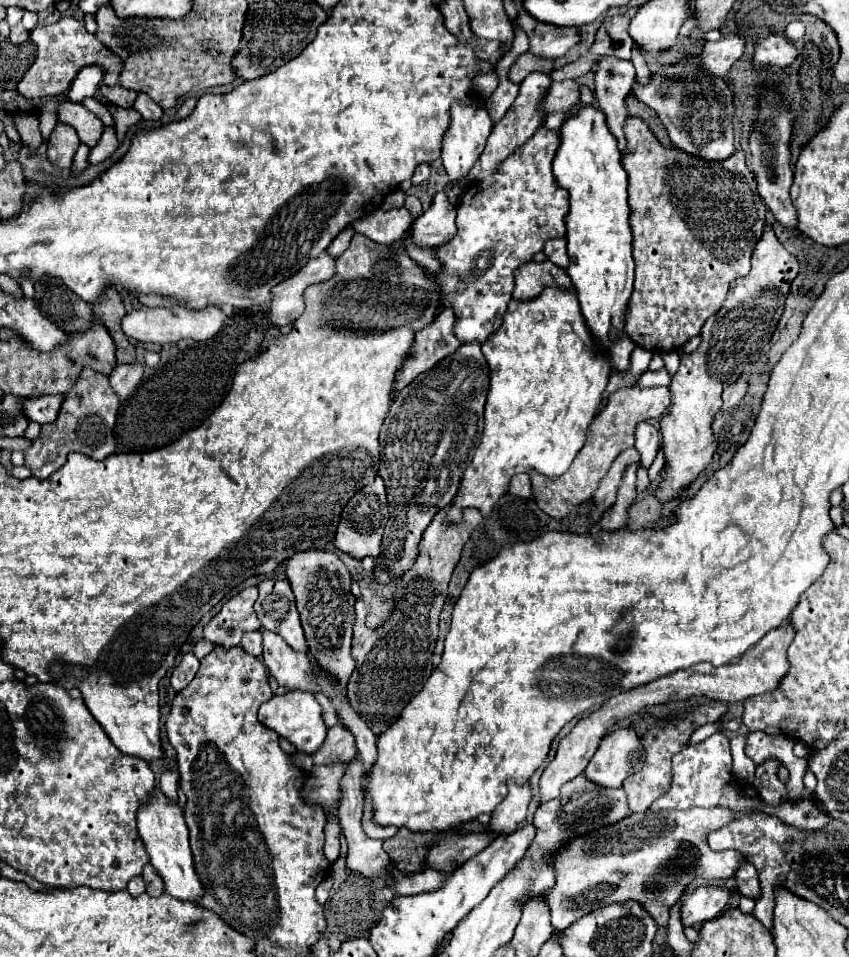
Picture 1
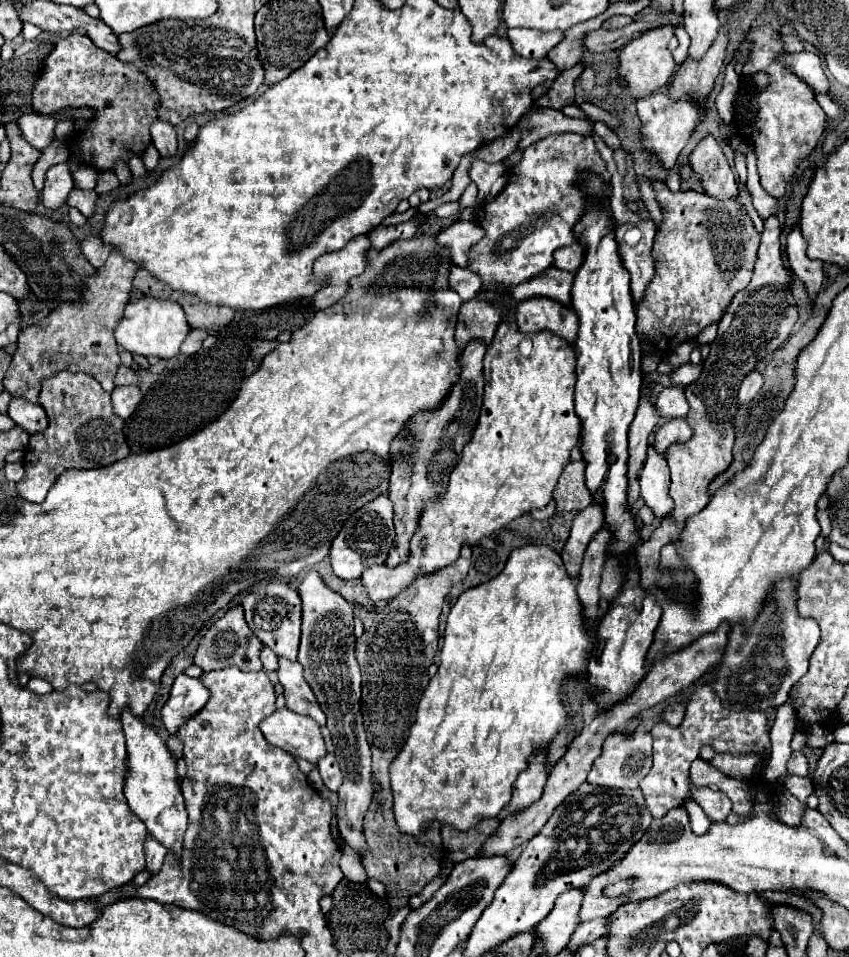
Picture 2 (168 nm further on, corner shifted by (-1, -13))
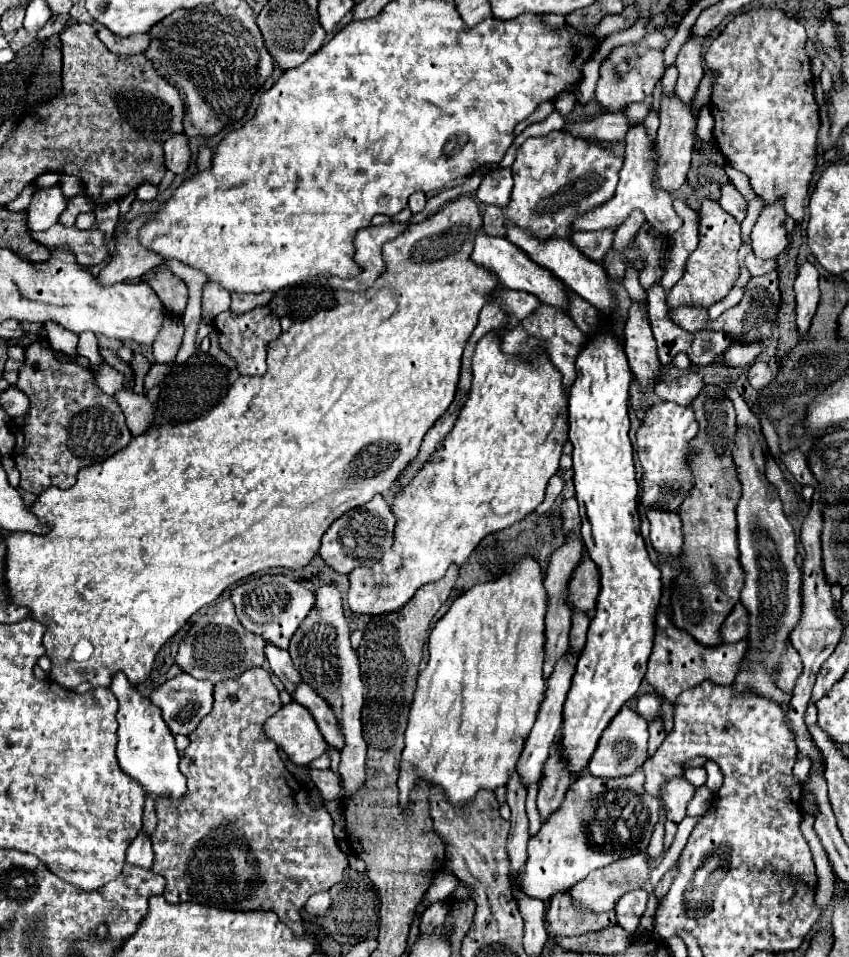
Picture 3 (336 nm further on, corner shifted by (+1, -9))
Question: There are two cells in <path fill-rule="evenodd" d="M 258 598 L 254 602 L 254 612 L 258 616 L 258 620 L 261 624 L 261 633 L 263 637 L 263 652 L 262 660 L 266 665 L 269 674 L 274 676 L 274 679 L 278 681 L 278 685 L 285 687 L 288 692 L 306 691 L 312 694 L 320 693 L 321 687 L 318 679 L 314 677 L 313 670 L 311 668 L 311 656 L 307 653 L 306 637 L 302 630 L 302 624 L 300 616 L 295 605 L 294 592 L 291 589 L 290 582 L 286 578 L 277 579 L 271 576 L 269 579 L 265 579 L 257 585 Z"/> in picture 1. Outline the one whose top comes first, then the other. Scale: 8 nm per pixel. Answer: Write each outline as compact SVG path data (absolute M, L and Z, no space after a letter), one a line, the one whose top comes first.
M271 576L260 582L257 589L254 612L258 616L261 629L282 637L294 651L307 652L306 637L289 580Z
M261 629L263 637L263 652L262 660L266 665L269 674L274 676L274 679L278 681L278 685L285 687L288 692L306 691L312 694L320 693L321 687L318 679L314 677L313 670L311 668L311 656L307 652L299 652L291 649L286 641L282 637L275 633L266 632Z

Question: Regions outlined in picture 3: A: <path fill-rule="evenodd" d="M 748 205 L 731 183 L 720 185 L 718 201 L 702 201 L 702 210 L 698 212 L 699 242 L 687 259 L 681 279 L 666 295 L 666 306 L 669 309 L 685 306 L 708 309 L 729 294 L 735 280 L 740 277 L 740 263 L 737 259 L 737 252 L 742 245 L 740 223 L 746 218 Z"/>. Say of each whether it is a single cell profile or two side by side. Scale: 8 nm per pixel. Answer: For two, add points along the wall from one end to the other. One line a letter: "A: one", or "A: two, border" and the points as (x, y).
A: two, border (718, 200), (718, 204), (739, 223)

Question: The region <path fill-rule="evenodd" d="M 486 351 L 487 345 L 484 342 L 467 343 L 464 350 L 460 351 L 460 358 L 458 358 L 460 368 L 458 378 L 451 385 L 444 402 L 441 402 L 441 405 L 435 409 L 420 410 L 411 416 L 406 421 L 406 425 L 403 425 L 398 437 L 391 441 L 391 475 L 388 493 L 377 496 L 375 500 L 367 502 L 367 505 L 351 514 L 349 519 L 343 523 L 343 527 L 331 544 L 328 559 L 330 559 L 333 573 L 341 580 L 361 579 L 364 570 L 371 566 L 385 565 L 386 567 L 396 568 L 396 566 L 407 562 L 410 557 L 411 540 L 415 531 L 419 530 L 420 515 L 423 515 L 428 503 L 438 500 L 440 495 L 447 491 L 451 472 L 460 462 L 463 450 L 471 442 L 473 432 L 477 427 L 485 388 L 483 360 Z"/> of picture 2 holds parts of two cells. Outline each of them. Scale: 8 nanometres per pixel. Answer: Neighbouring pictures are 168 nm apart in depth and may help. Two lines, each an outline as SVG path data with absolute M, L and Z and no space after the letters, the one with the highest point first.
M484 342L466 344L460 351L459 375L440 406L420 410L403 425L402 431L391 441L388 498L394 506L394 539L389 549L386 567L396 568L410 557L410 543L419 530L418 521L425 507L447 491L451 472L460 462L463 450L471 442L477 420L481 415L485 377L483 360L487 351Z
M387 494L377 496L375 500L367 502L349 519L333 539L328 555L333 573L344 581L361 579L365 569L384 565L389 549L394 539L394 506Z

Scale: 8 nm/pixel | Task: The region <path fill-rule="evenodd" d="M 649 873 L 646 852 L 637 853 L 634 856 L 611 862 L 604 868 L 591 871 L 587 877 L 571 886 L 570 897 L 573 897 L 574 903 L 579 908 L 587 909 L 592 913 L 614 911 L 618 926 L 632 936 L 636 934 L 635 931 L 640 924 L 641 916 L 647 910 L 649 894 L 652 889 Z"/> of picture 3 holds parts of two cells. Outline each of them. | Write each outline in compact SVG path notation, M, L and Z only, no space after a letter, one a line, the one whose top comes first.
M646 852L637 853L634 856L611 862L604 868L591 871L587 877L582 878L581 881L576 882L576 885L571 886L570 897L573 897L574 903L579 908L587 909L592 913L614 911L618 899L627 894L627 892L638 889L651 891L652 882L650 882L649 873Z
M644 889L627 892L627 894L622 895L622 897L618 899L614 907L618 926L621 926L621 928L631 936L636 934L635 931L640 924L641 916L643 916L645 910L647 910L649 894L650 891Z

